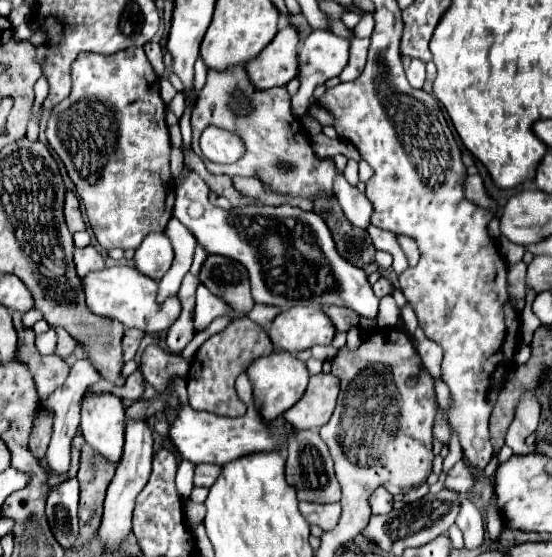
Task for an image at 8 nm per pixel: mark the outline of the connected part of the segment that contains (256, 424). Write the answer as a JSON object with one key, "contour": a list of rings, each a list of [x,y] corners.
{"contour":[[[241,373],[235,382],[235,389],[239,398],[247,405],[247,413],[243,417],[219,417],[215,413],[209,411],[195,411],[189,405],[187,399],[187,382],[186,378],[175,375],[174,389],[181,401],[181,409],[177,411],[177,417],[173,419],[173,423],[169,425],[169,439],[173,443],[173,447],[179,451],[179,455],[187,461],[193,461],[195,465],[199,463],[215,463],[215,465],[223,465],[227,461],[239,459],[241,455],[249,455],[255,451],[269,451],[275,447],[281,447],[281,443],[287,439],[287,435],[293,435],[295,429],[285,429],[283,419],[275,419],[269,423],[269,427],[265,427],[265,423],[261,421],[259,413],[255,411],[254,403],[249,400],[249,394],[253,394],[252,385],[246,375]]]}

